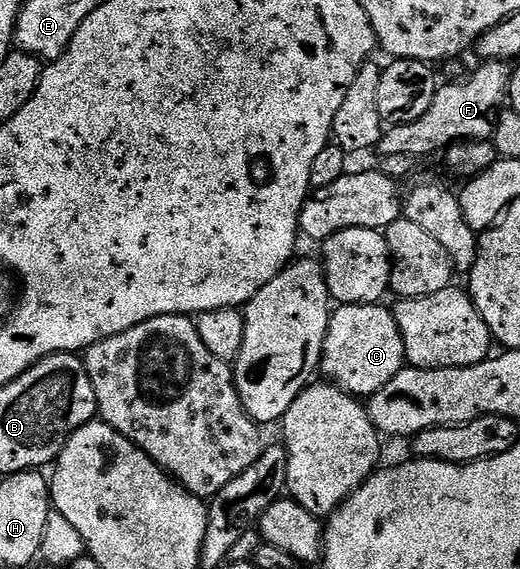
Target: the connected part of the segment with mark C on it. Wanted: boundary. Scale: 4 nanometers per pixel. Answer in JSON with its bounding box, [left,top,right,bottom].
[321,304,405,396]

